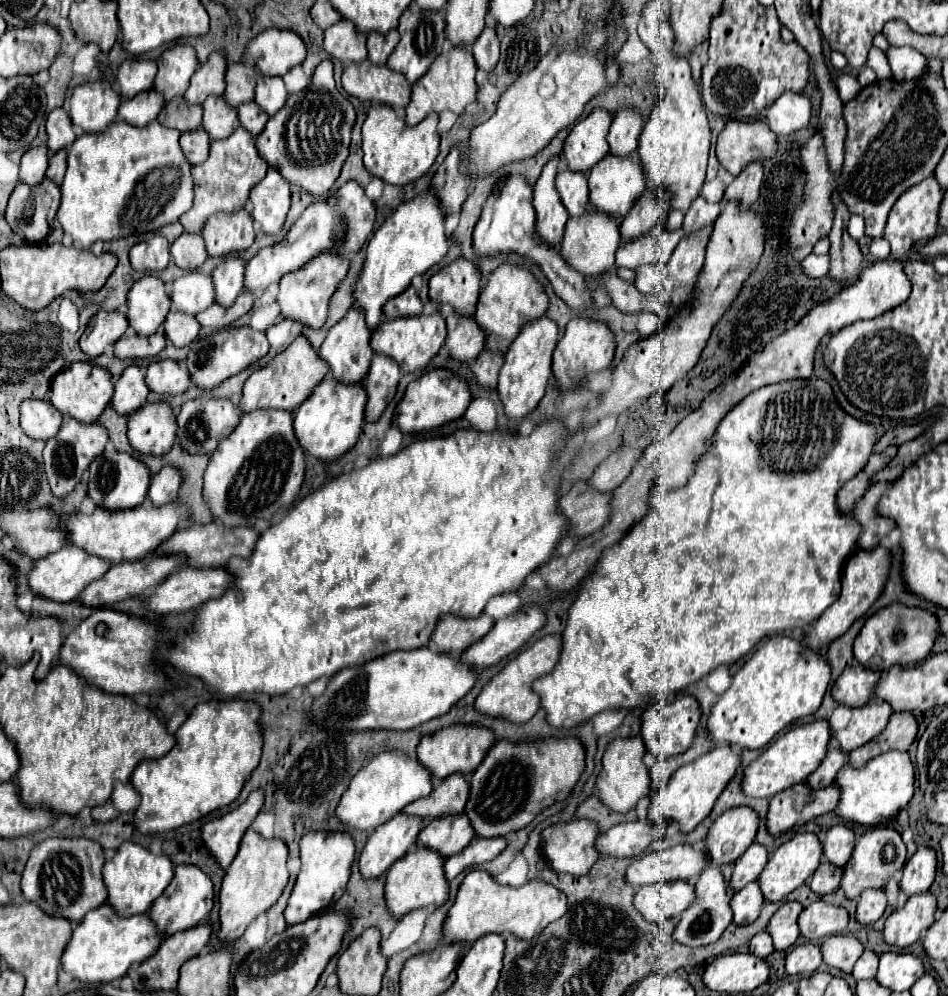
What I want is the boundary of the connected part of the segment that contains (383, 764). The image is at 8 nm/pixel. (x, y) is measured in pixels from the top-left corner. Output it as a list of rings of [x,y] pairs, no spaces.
[[[400,750],[382,752],[352,778],[346,794],[342,794],[336,816],[348,826],[372,832],[376,826],[402,812],[404,806],[432,792],[434,782],[430,772],[432,770],[426,770],[426,766],[422,766],[416,756],[410,756]]]

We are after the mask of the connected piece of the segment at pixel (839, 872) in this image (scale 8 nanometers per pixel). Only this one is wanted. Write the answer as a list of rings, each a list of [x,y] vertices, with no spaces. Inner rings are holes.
[[[822,860],[808,884],[816,894],[824,896],[824,894],[832,894],[832,892],[836,892],[840,888],[842,876],[844,876],[842,866],[836,866],[836,864],[828,862],[828,860]]]

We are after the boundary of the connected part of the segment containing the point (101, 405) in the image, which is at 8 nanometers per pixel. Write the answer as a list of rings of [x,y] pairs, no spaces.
[[[74,362],[70,364],[66,370],[62,370],[52,386],[50,386],[50,402],[62,410],[62,414],[68,414],[76,420],[82,422],[96,422],[100,418],[100,414],[104,412],[104,408],[110,404],[114,394],[114,382],[112,382],[112,374],[100,366],[94,366],[90,362]]]

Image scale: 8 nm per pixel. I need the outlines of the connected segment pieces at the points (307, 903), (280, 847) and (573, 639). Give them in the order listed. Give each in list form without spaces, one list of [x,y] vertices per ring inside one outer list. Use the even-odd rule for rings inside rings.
[[[308,832],[300,840],[300,858],[302,858],[302,870],[298,874],[296,886],[290,894],[288,906],[284,910],[288,924],[304,922],[306,918],[320,914],[322,910],[330,908],[338,902],[338,898],[344,894],[346,884],[350,880],[350,870],[356,858],[356,846],[354,838],[348,832]]]
[[[248,830],[240,842],[240,850],[232,862],[232,866],[226,870],[224,882],[222,882],[222,890],[220,890],[220,940],[222,942],[234,942],[236,938],[240,938],[244,934],[244,930],[248,928],[248,924],[264,910],[268,910],[282,894],[284,886],[288,884],[290,872],[286,868],[288,862],[288,844],[282,838],[262,838],[256,830]]]
[[[822,378],[808,380],[786,380],[770,386],[762,386],[748,394],[740,404],[736,404],[720,422],[714,434],[714,448],[696,464],[694,474],[686,482],[684,488],[668,492],[664,504],[660,506],[660,494],[652,492],[650,510],[630,534],[618,546],[612,546],[606,554],[602,554],[596,570],[590,574],[588,588],[582,588],[576,602],[568,610],[568,626],[564,630],[564,652],[560,656],[560,664],[552,674],[546,674],[534,682],[534,690],[542,698],[542,708],[546,710],[546,718],[554,728],[574,728],[594,714],[608,708],[636,708],[648,704],[650,698],[658,694],[678,692],[686,686],[698,682],[702,676],[710,674],[720,664],[734,664],[742,656],[746,656],[756,642],[764,636],[770,636],[778,630],[794,630],[802,628],[808,622],[820,618],[820,614],[838,600],[840,596],[840,570],[854,550],[862,526],[856,518],[850,518],[838,510],[836,496],[838,490],[860,472],[860,468],[874,454],[874,444],[878,442],[876,424],[864,422],[856,416],[844,412],[844,408],[834,398],[830,384]]]

